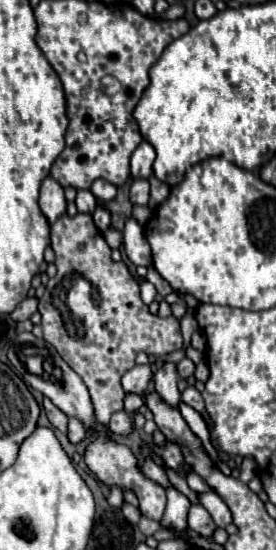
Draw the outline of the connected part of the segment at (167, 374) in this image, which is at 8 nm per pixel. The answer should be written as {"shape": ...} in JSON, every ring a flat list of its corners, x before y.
{"shape":[[166,363,162,369,156,371,154,391,158,391,158,397,164,403,170,403,170,407,178,407,180,391,178,391,178,373,174,363]]}

